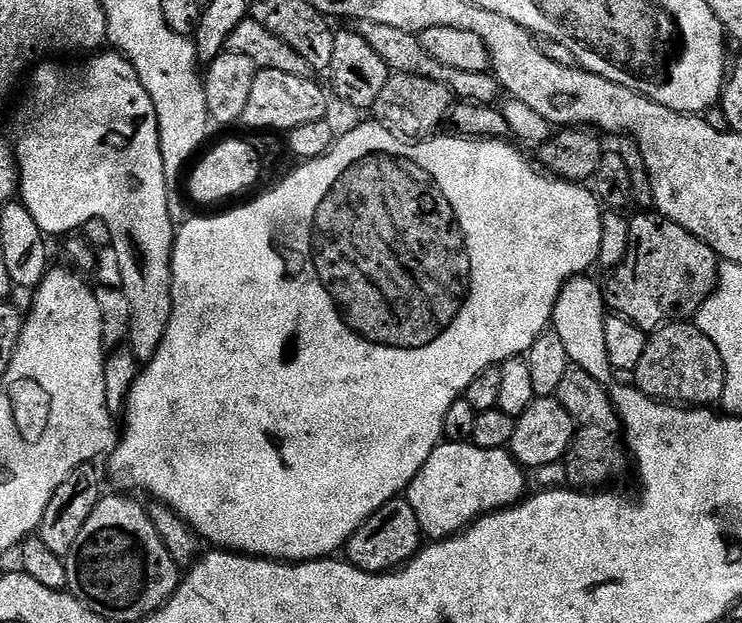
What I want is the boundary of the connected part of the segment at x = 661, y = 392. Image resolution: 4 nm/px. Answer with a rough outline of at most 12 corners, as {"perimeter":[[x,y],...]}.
{"perimeter":[[691,321],[651,333],[633,376],[655,400],[717,405],[725,366]]}

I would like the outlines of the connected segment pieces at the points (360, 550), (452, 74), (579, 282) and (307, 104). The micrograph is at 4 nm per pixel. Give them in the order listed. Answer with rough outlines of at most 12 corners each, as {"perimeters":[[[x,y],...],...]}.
{"perimeters":[[[406,498],[386,502],[350,537],[346,556],[391,572],[420,553],[424,527]],[[359,21],[358,31],[393,73],[442,82],[464,102],[495,105],[491,71],[438,62],[417,33]],[[591,275],[564,283],[551,327],[569,361],[595,380],[606,352],[606,292]],[[259,69],[243,127],[287,134],[328,113],[307,75]]]}

